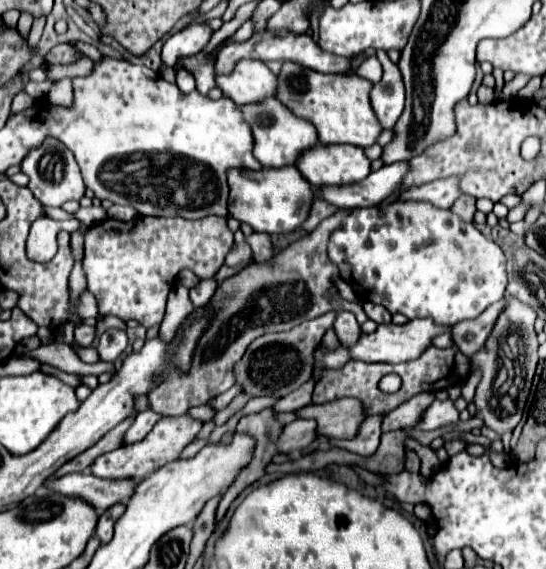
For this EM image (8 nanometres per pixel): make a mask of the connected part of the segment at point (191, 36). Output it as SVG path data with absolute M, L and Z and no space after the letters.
M191 23L189 27L173 33L163 45L163 63L173 67L179 57L197 55L209 41L211 33L213 31L203 23Z

